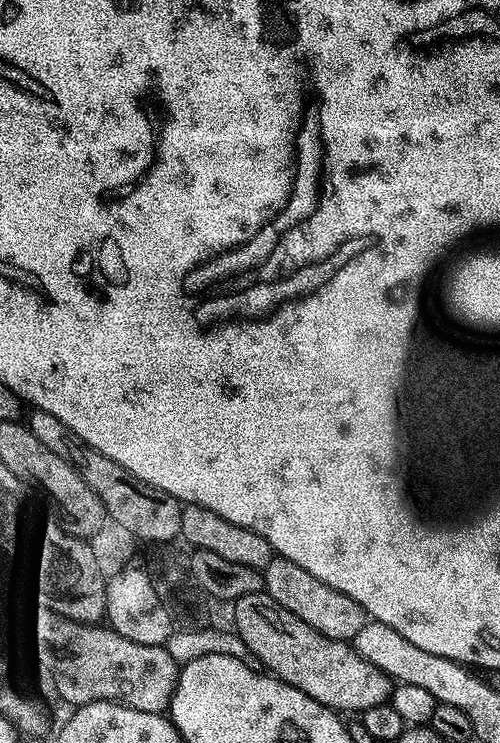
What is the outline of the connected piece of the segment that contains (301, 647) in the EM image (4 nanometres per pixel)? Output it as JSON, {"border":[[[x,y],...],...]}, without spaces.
{"border":[[[267,592],[258,594],[246,594],[246,598],[238,598],[231,605],[234,631],[237,636],[246,642],[249,651],[265,663],[267,671],[284,680],[290,686],[302,690],[310,698],[314,698],[319,704],[324,704],[337,714],[344,712],[356,712],[363,714],[370,710],[370,706],[389,703],[394,687],[394,682],[376,666],[370,666],[366,658],[358,655],[355,647],[346,640],[331,640],[326,634],[318,634],[314,626],[306,626],[302,618],[294,618],[290,610],[282,610],[274,598],[270,598]]]}

